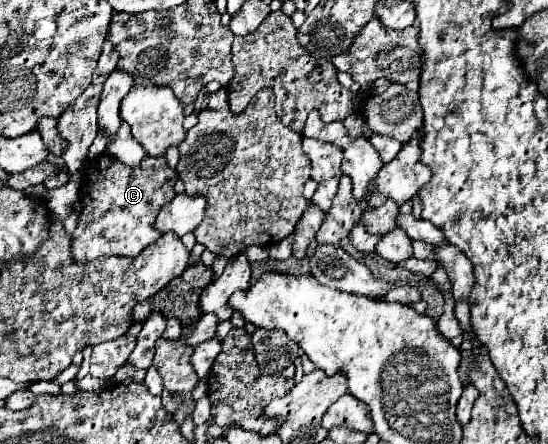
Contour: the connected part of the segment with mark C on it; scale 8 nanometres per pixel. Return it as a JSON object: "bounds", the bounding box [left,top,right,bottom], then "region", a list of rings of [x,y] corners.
{"bounds":[71,155,177,263],"region":[[[99,155],[91,159],[91,167],[83,171],[83,209],[71,241],[73,261],[89,263],[103,255],[137,257],[145,247],[155,243],[161,233],[153,229],[153,221],[159,209],[175,197],[175,181],[177,171],[167,165],[165,157],[145,157],[139,167],[127,167],[111,155]]]}

